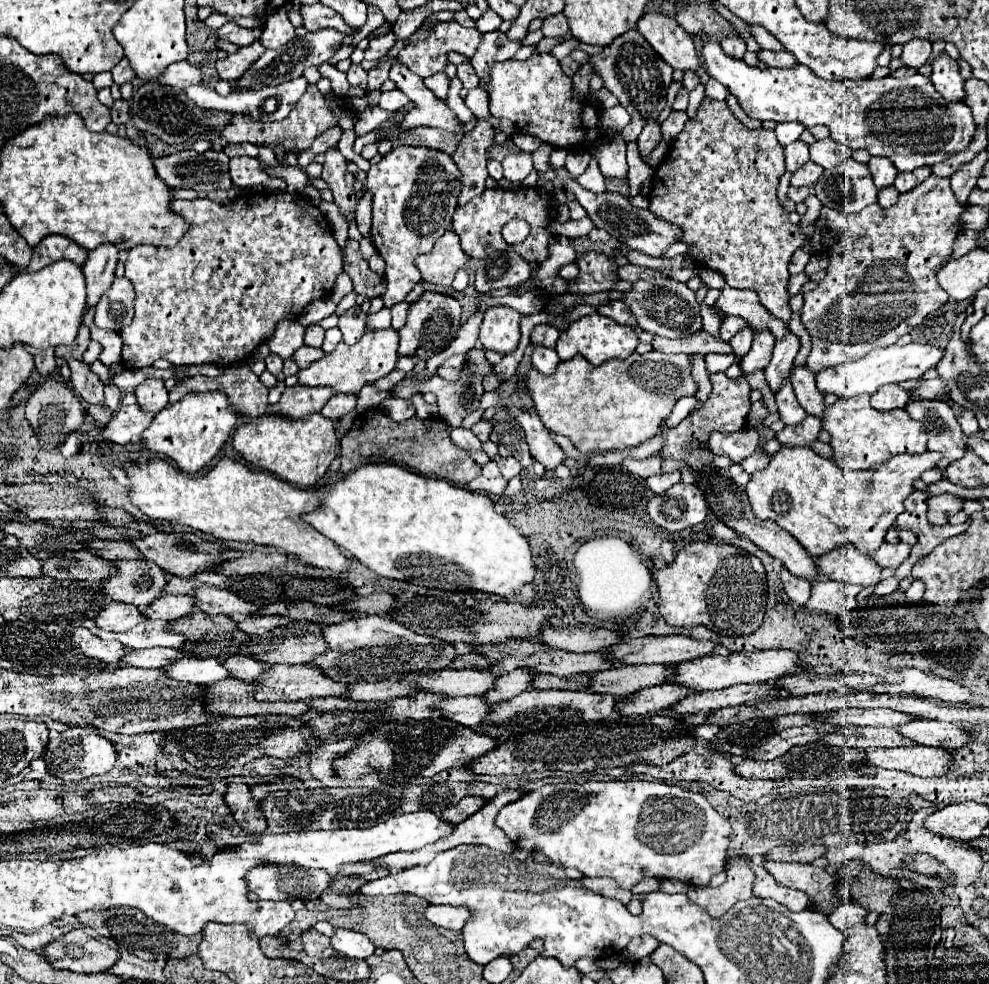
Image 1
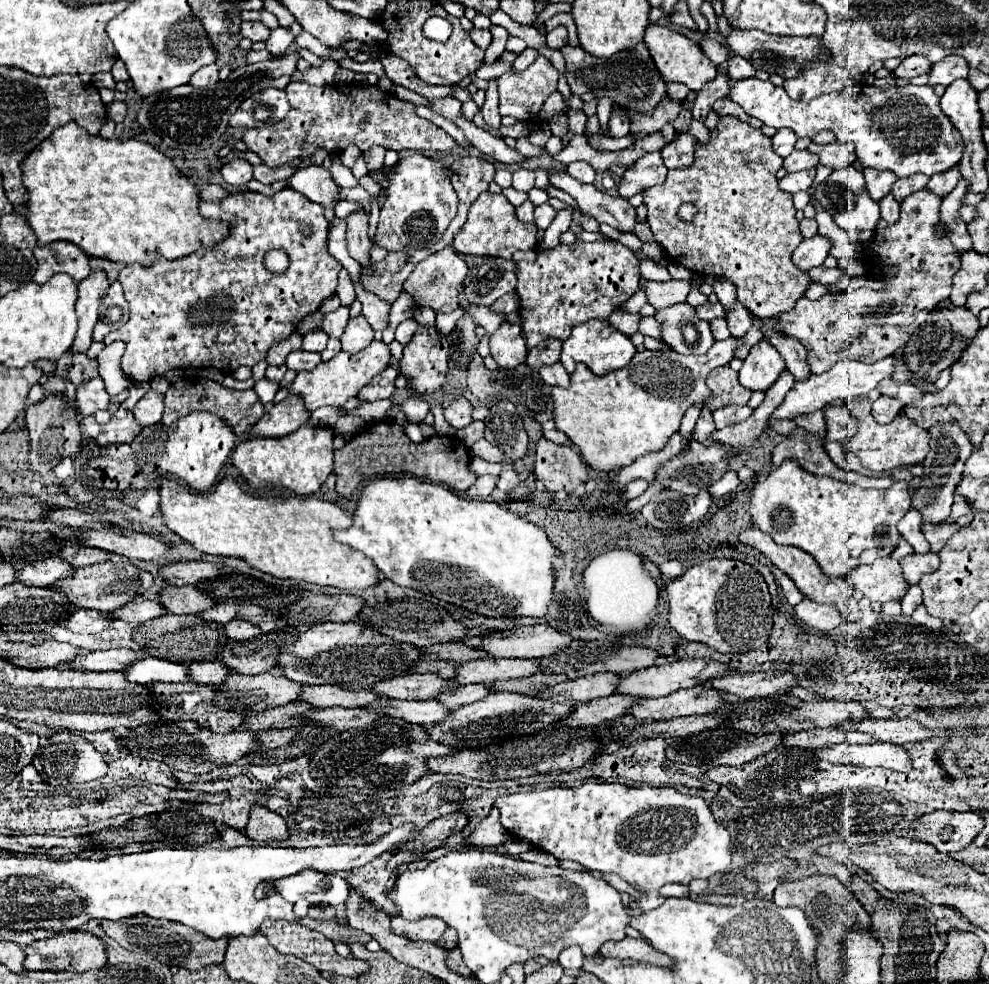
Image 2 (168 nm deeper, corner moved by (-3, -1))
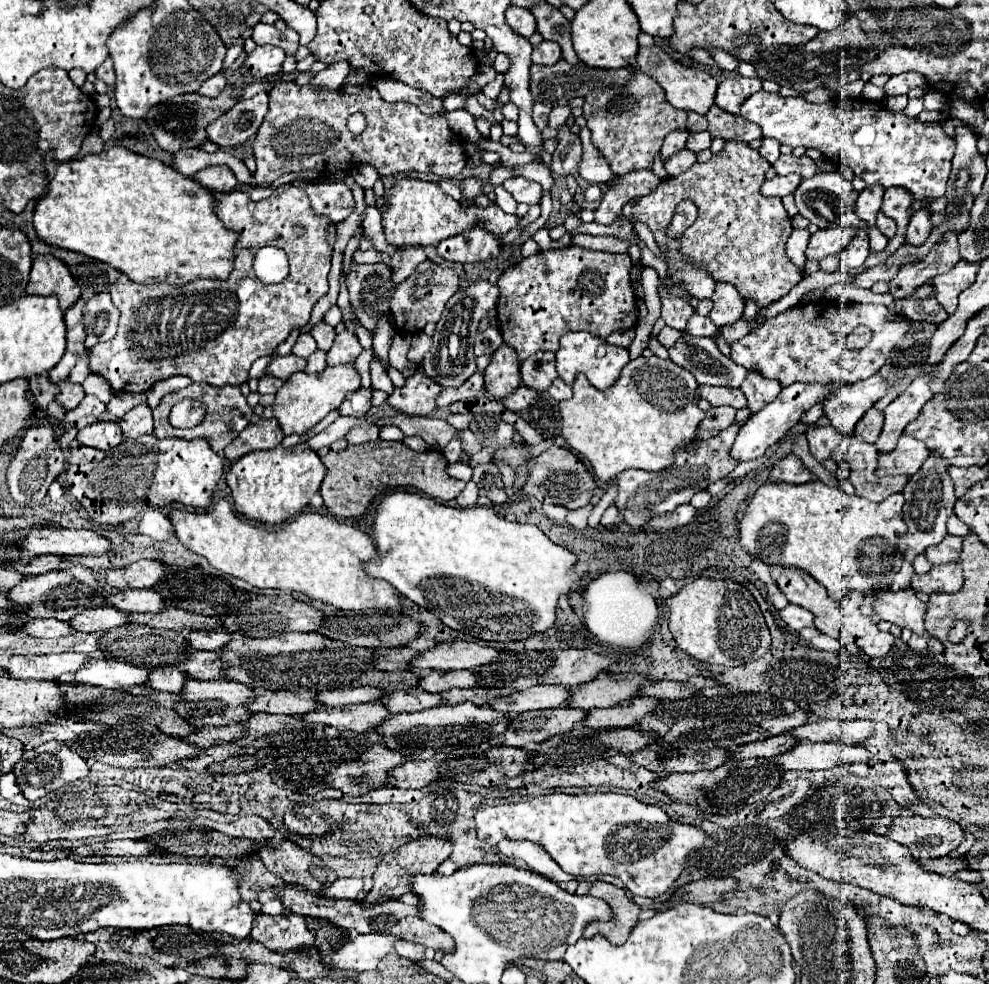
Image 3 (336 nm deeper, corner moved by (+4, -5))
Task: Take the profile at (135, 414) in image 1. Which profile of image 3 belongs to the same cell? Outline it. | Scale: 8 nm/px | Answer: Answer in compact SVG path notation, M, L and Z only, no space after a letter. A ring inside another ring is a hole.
M96 422L92 426L86 426L78 432L76 440L82 444L82 446L88 446L88 448L96 448L96 450L110 450L118 444L122 444L124 436L122 436L122 430L116 422Z

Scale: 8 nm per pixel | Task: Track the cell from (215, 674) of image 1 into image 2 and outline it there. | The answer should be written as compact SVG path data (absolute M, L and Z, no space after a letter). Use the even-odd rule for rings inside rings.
M143 658L137 664L125 670L127 678L137 684L155 684L155 682L187 682L189 668L179 662L169 662L163 658Z

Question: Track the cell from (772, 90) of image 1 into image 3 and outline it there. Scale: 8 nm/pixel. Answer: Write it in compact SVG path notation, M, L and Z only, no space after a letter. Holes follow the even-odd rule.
M756 92L750 96L740 110L740 116L748 122L754 122L762 128L766 138L776 138L780 144L786 146L804 146L804 148L818 148L826 160L834 164L846 164L850 170L862 178L866 184L880 184L882 188L900 186L910 192L914 200L926 198L940 198L946 192L946 182L950 176L950 162L954 156L954 140L950 140L942 132L942 124L922 124L914 118L906 118L900 112L888 112L880 108L878 102L868 102L864 98L838 98L826 104L810 104L804 98L784 98L780 94L770 92Z

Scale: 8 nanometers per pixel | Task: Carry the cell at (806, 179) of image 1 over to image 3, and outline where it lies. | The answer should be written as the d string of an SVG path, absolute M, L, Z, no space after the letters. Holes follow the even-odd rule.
M790 174L790 176L774 176L772 180L766 180L762 184L760 192L764 196L780 196L782 198L782 196L792 194L794 188L798 188L800 182L802 182L802 178L800 176L794 176L794 174Z

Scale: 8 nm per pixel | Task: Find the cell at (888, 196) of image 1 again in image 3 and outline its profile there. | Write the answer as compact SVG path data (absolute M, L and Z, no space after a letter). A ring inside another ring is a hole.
M882 212L878 214L876 226L878 226L878 228L880 228L880 232L882 232L884 236L888 236L888 238L892 238L892 236L896 234L896 224L894 224L894 220L890 220L888 216L882 216Z

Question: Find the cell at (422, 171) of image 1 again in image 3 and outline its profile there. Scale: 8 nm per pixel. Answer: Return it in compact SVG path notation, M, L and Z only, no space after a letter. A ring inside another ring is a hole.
M400 178L396 186L392 186L388 194L388 206L382 214L382 226L386 240L398 248L404 246L436 246L438 242L472 230L474 226L482 226L488 232L502 236L510 228L520 222L518 216L510 216L502 212L496 204L490 206L462 206L448 194L444 194L436 184L422 182L416 178Z

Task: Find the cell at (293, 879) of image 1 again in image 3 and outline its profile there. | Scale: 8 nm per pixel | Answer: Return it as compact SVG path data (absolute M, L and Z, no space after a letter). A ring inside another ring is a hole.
M338 878L334 884L330 884L328 890L316 892L318 896L330 896L330 898L346 898L346 900L360 900L362 898L362 880L360 878Z

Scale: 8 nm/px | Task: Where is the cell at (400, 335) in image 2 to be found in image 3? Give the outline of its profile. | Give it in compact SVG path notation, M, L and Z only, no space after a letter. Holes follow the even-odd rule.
M394 336L394 344L390 348L390 366L400 370L404 378L412 376L414 374L414 362L408 362L406 358L406 352L408 352L408 338L410 336Z

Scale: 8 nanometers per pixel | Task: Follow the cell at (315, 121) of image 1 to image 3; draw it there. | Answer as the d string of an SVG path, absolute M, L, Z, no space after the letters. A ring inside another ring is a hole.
M280 82L268 96L270 108L252 146L258 164L256 186L270 186L286 172L348 172L360 162L372 164L382 178L408 172L432 172L440 178L454 178L468 162L464 138L448 126L444 116L426 116L418 106L408 102L390 104L380 98L376 88L364 88L348 96L342 92L314 92L310 86ZM356 112L364 114L366 128L360 134L350 134L346 122Z

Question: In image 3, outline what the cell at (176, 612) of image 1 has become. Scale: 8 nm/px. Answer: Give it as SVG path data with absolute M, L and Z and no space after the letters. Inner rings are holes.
M106 606L106 608L90 608L90 610L80 612L78 616L70 618L72 630L86 632L86 634L106 632L106 630L122 626L126 622L128 622L126 614L118 612L116 608L110 608L110 606Z

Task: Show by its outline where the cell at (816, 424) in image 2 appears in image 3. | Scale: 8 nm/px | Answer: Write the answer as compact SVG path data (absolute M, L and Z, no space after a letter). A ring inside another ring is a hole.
M828 426L828 428L808 428L806 438L808 438L810 452L812 452L812 456L818 462L824 462L824 460L832 458L834 450L840 444L840 434L838 434L838 430L834 426Z

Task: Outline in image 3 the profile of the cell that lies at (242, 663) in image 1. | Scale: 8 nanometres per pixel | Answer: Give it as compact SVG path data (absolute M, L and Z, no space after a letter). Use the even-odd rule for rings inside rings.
M176 666L156 668L146 678L146 686L160 692L180 692L184 682L186 682L186 674L180 672Z

